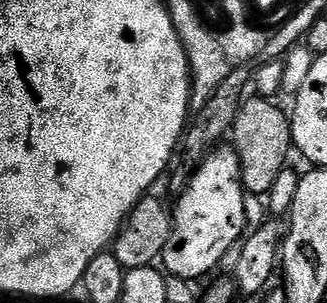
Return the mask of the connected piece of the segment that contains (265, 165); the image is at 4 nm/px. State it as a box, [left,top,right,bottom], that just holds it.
[231,96,293,197]

